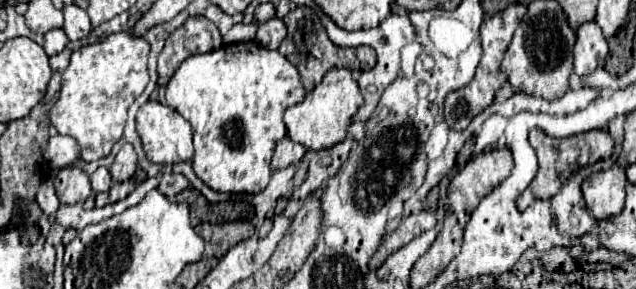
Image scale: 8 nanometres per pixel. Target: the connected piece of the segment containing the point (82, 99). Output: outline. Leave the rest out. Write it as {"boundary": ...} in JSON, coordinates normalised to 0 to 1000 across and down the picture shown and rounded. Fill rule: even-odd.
{"boundary":[[[206,111],[175,118],[171,131],[131,159],[112,187],[112,215],[99,249],[99,291],[90,360],[80,374],[80,429],[93,464],[112,471],[124,498],[131,561],[159,554],[175,533],[181,491],[190,484],[200,422],[200,374],[228,311],[234,145]]]}

